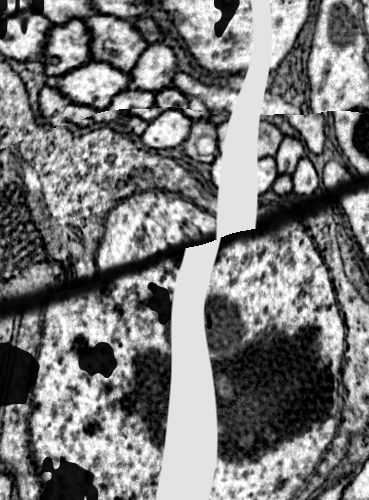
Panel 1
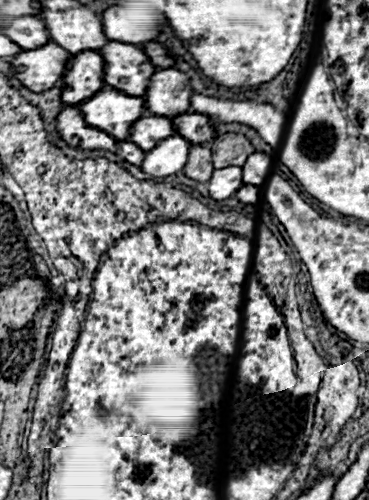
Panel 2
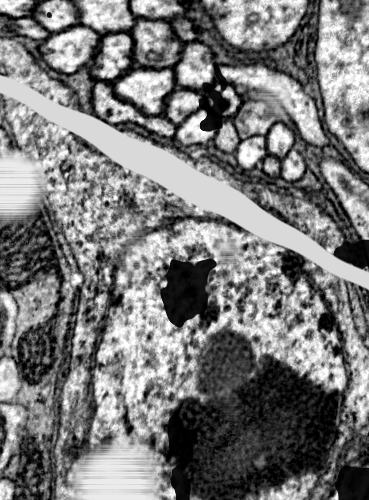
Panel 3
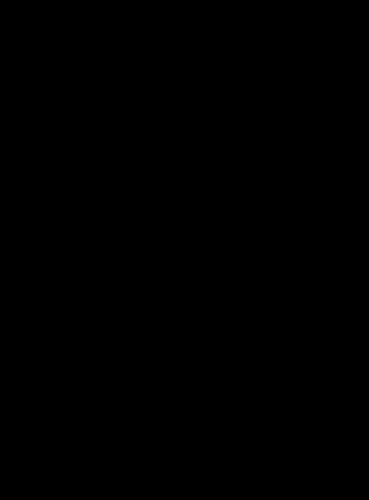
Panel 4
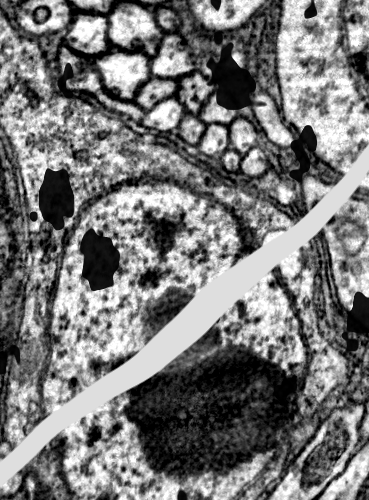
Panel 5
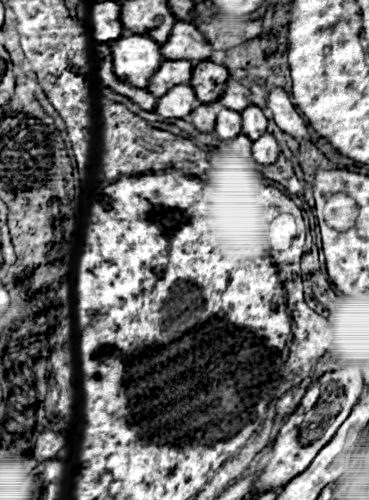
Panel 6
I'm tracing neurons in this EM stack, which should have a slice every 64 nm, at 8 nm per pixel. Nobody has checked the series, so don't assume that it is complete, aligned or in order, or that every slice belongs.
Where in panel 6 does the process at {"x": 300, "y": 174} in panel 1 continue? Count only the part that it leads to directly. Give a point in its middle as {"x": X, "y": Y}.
{"x": 265, "y": 150}

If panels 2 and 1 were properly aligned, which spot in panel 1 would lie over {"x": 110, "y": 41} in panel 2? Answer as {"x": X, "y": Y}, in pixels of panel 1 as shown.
{"x": 105, "y": 16}

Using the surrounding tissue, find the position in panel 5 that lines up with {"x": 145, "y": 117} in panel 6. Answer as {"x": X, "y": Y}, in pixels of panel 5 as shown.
{"x": 140, "y": 132}

